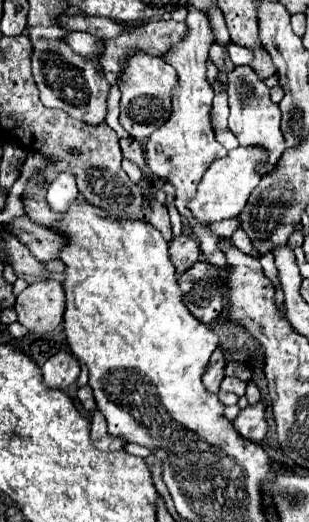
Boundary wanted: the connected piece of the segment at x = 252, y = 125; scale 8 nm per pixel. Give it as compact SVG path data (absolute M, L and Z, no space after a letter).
M238 65L228 73L228 95L230 95L228 127L238 137L240 145L260 145L268 151L268 163L262 169L262 175L264 175L278 163L280 155L286 149L282 133L280 133L280 119L282 119L280 107L278 107L278 103L274 103L270 99L270 89L264 83L264 79L248 65Z

